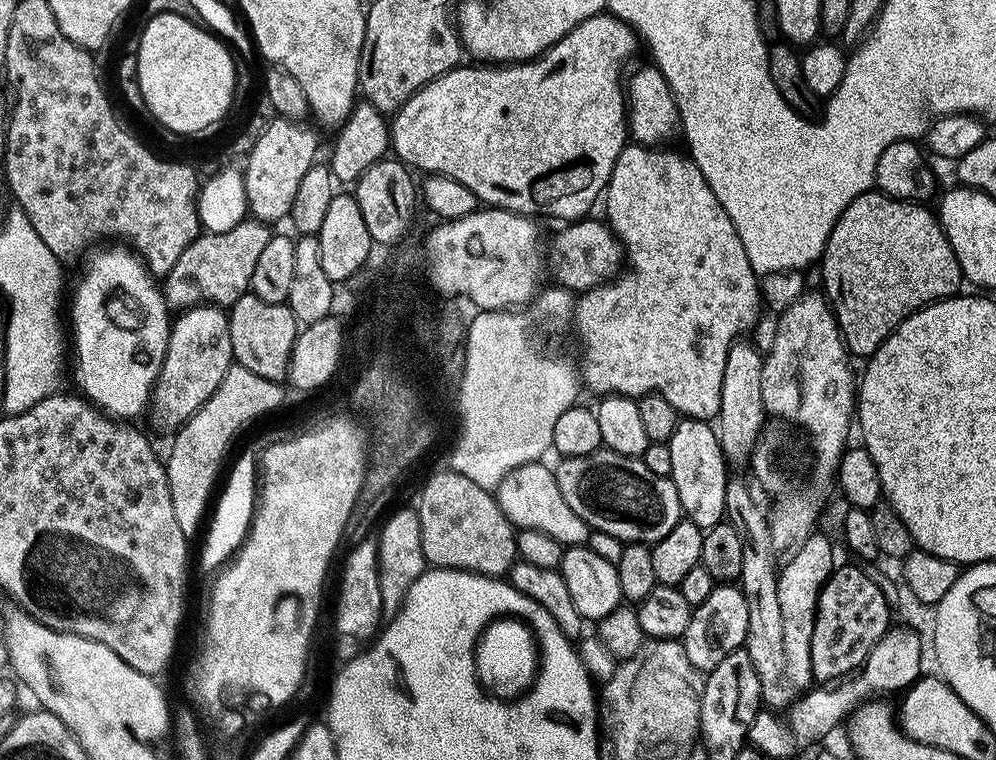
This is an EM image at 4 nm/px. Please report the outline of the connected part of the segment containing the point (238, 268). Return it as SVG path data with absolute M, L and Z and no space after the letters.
M245 218L238 226L225 232L205 231L186 248L182 258L174 264L174 270L163 277L162 291L169 309L197 308L199 304L214 304L218 308L231 309L232 304L252 287L254 265L257 264L266 242L274 235L267 223L255 218Z

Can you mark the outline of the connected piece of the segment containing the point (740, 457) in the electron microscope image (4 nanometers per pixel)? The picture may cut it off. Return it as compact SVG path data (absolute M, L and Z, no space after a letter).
M737 342L730 346L730 354L726 354L726 374L722 374L722 398L720 399L720 414L718 417L718 435L720 445L724 451L724 458L729 465L747 465L752 455L752 447L761 439L760 427L764 424L766 413L762 402L762 370L764 369L764 356L752 344Z

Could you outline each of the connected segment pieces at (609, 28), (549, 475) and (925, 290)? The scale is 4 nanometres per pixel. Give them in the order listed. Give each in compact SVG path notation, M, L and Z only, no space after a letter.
M601 14L583 20L578 27L572 28L557 43L541 52L535 60L512 62L507 66L472 66L476 68L457 66L451 68L446 74L436 77L418 89L401 108L396 109L390 120L391 151L405 165L411 166L413 169L421 168L421 173L439 174L458 181L462 186L466 186L466 190L470 190L476 195L477 201L481 205L505 208L507 212L514 212L518 216L533 218L549 216L552 220L564 220L560 222L575 222L587 217L591 213L588 211L591 210L592 203L596 199L597 203L607 189L621 150L626 147L628 142L627 99L622 82L618 80L618 70L620 64L635 50L636 44L638 45L638 36L624 20L611 14Z
M544 462L523 464L510 470L510 474L506 474L506 478L502 478L494 490L494 495L506 518L517 529L533 528L542 534L550 534L550 538L565 546L584 546L589 543L588 524L582 522L574 510L570 510L566 498L562 498L562 490L558 490L555 471L551 467L547 468Z
M879 190L864 192L838 218L824 247L820 272L824 275L823 295L828 297L832 312L844 336L844 345L853 357L870 358L881 342L902 321L921 308L946 300L961 291L960 263L942 230L937 213L920 202L896 200Z

